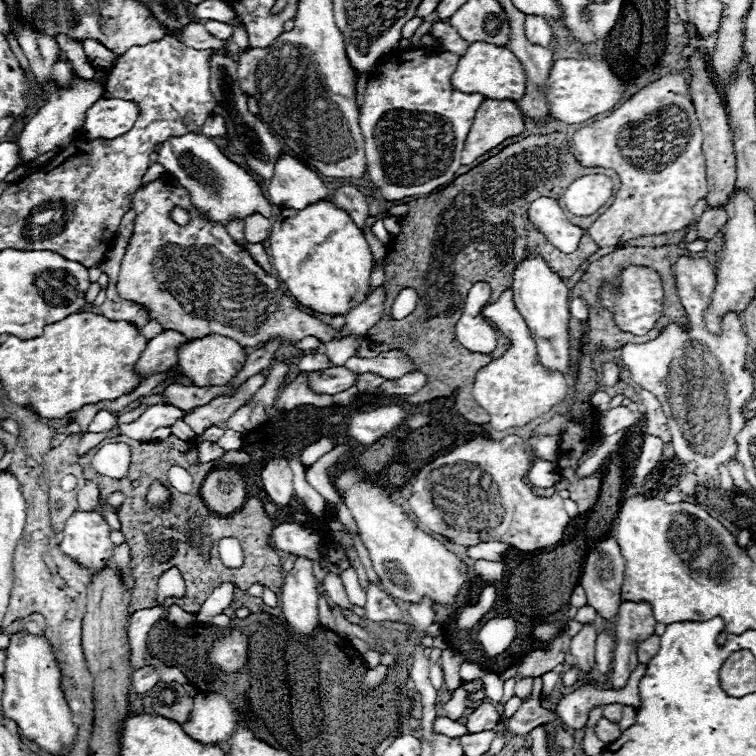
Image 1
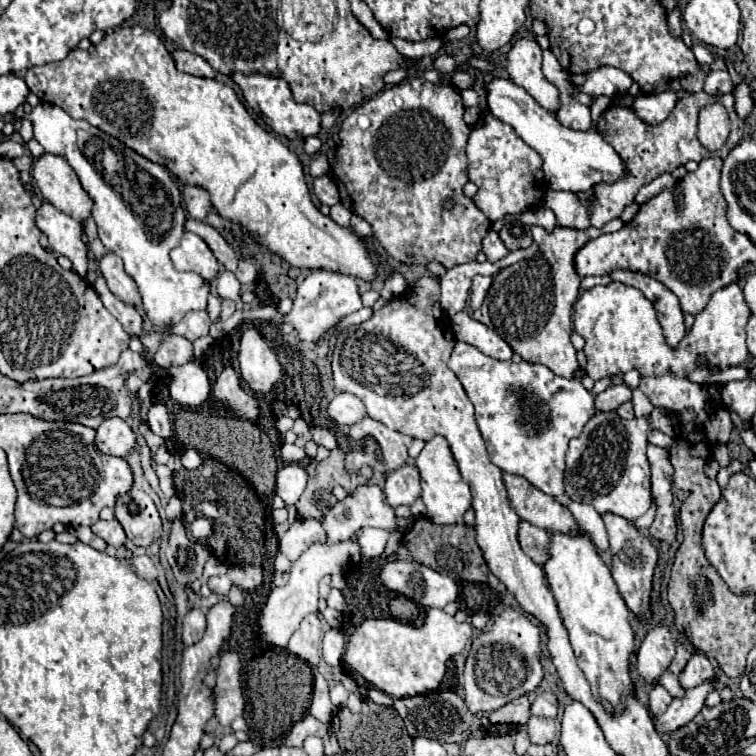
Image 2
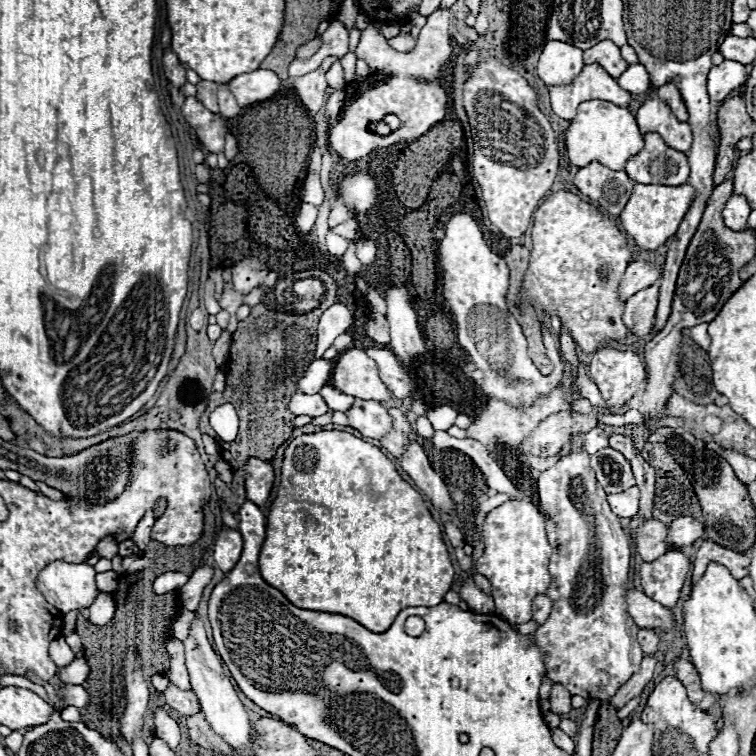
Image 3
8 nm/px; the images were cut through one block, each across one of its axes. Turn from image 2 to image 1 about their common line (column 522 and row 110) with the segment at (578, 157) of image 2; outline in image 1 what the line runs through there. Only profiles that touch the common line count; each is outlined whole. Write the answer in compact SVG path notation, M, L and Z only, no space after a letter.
M102 98L88 110L82 132L90 140L92 138L112 140L128 132L134 126L138 114L140 114L140 108L130 100Z

